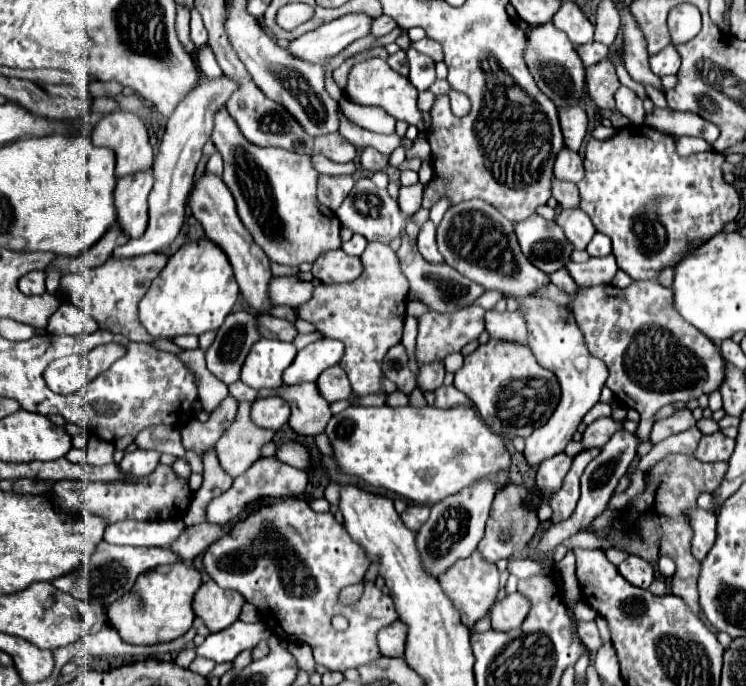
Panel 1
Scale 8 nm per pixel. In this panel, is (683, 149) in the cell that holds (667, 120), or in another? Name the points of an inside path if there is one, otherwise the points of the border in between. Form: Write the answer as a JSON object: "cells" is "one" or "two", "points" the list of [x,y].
{"cells":"two","points":[[672,136],[679,135],[699,137],[704,139],[706,143],[711,144]]}

